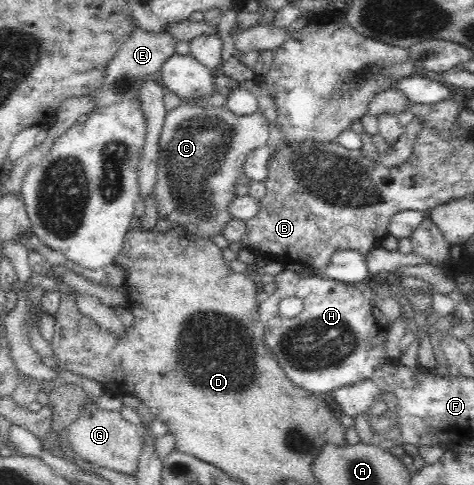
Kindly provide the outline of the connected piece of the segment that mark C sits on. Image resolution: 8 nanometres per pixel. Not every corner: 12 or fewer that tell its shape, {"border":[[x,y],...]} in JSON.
{"border":[[259,108],[166,112],[154,189],[173,228],[207,238],[247,153],[267,145]]}

